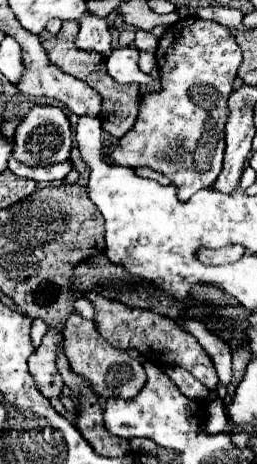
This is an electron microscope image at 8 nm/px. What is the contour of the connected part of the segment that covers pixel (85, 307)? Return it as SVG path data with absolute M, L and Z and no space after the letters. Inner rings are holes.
M77 295L77 297L73 297L73 311L77 313L77 315L81 315L81 317L85 317L85 319L93 319L93 307L91 307L91 303L83 297L83 295Z

